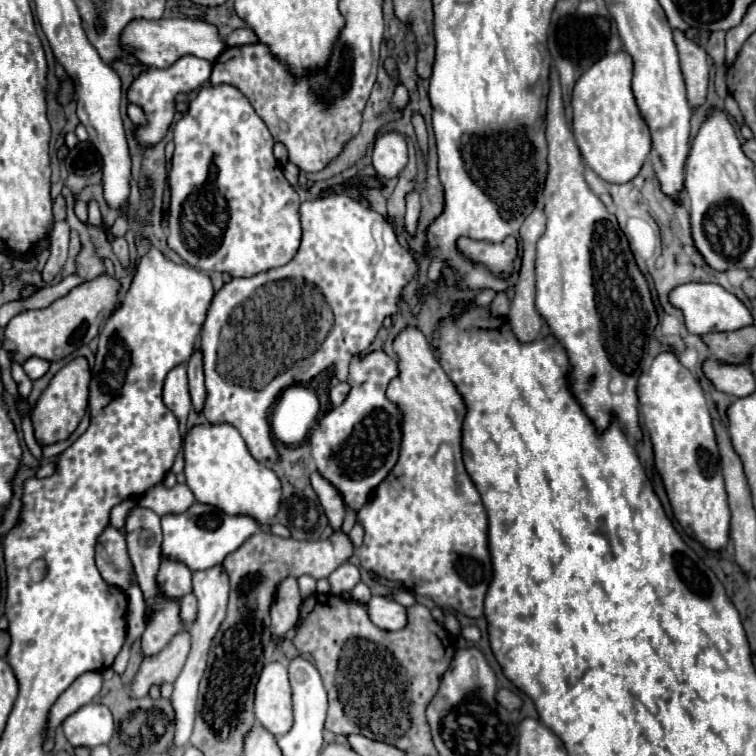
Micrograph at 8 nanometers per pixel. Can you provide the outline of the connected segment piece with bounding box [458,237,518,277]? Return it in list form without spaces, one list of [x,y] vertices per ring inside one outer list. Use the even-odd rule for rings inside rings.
[[[508,237],[500,243],[476,241],[476,239],[458,239],[458,249],[466,253],[470,259],[488,265],[498,277],[506,277],[512,269],[512,261],[516,257],[516,239]]]

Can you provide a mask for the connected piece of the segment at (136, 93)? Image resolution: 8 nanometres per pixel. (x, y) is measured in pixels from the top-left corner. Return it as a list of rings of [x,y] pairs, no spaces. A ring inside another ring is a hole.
[[[184,55],[180,57],[176,63],[172,63],[172,67],[166,67],[166,69],[158,69],[158,67],[148,67],[146,71],[142,71],[130,85],[128,89],[128,101],[142,107],[144,111],[144,117],[146,117],[146,125],[136,125],[134,127],[134,139],[140,147],[156,147],[168,127],[172,125],[172,119],[174,119],[174,99],[178,93],[184,93],[184,91],[194,91],[196,87],[202,87],[208,77],[212,73],[212,63],[208,63],[206,59],[200,59],[200,57],[194,57],[194,55]]]

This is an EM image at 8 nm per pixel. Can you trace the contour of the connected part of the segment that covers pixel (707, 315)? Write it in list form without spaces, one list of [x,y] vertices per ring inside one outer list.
[[[686,283],[678,285],[668,293],[670,305],[682,311],[686,329],[694,335],[704,335],[710,331],[736,331],[740,327],[752,325],[750,311],[740,303],[740,299],[732,293],[728,293],[724,287],[716,283]]]

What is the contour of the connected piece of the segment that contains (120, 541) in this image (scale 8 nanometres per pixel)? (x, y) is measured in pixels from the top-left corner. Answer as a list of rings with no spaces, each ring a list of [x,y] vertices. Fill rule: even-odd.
[[[108,525],[98,537],[96,567],[108,585],[114,585],[122,591],[130,587],[132,563],[126,551],[126,539],[112,525]]]

